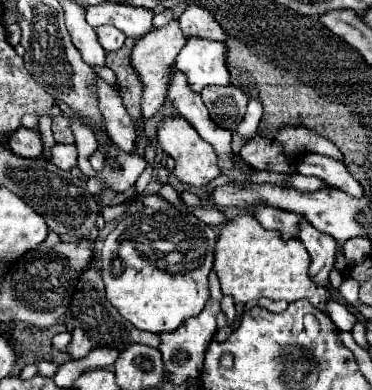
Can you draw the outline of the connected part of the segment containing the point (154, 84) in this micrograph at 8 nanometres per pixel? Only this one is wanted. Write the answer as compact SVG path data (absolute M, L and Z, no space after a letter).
M174 20L164 28L154 28L150 34L140 38L136 42L136 46L132 48L130 62L132 62L132 68L140 76L140 82L142 82L140 108L142 108L144 118L152 118L152 116L158 116L162 112L162 104L166 102L166 88L170 82L170 68L174 66L174 60L176 60L178 52L184 48L184 44L186 44L186 38L178 30L178 22Z

